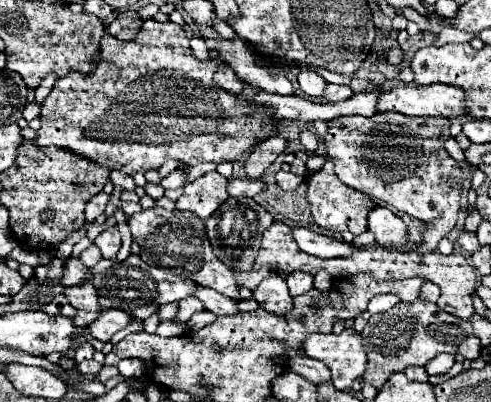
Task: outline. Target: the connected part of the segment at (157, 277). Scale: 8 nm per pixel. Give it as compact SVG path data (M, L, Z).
M129 255L125 261L115 263L103 273L97 273L93 279L93 285L99 291L99 303L103 305L103 309L125 309L125 311L133 311L135 307L141 307L141 305L163 305L169 301L195 297L195 291L199 289L197 283L171 275L163 269L157 269L145 263L139 255Z

